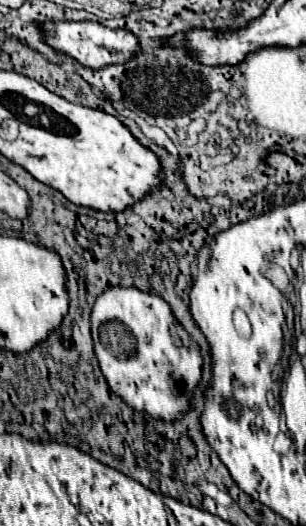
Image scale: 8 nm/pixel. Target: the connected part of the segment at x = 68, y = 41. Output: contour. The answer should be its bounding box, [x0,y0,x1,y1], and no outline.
[43,21,139,69]

